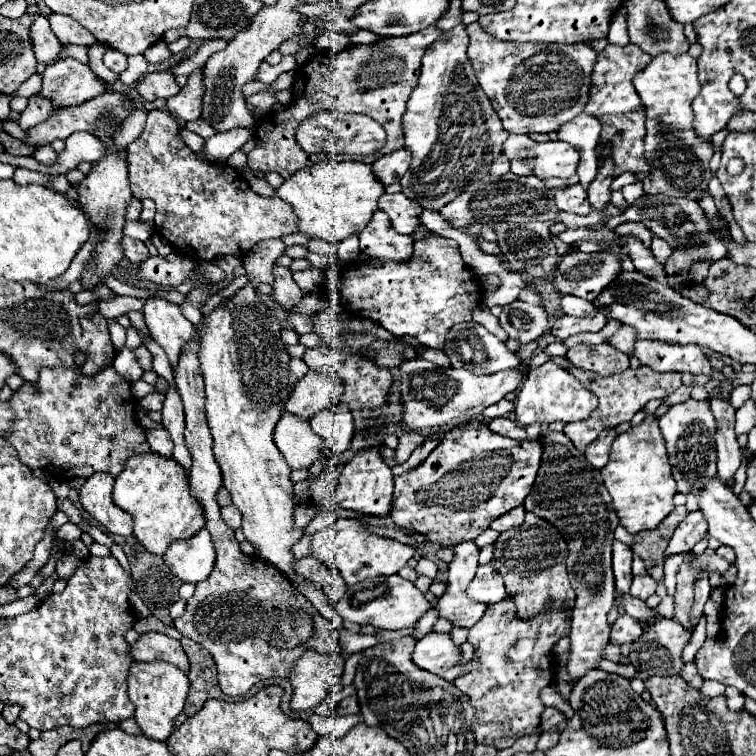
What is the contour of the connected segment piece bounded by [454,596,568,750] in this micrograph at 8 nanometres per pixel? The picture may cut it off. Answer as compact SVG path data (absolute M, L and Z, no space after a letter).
M506 596L504 602L488 606L488 612L482 616L480 624L474 624L468 634L468 642L474 646L476 656L480 658L480 666L472 672L462 674L454 680L454 686L462 690L476 708L476 716L472 722L472 732L476 738L476 744L488 744L497 750L511 747L520 736L540 734L540 716L544 712L544 704L538 698L538 692L552 684L554 680L554 658L552 658L552 646L562 638L568 636L568 616L564 612L558 612L554 608L548 608L540 616L532 620L520 620L516 618L516 608L510 596Z

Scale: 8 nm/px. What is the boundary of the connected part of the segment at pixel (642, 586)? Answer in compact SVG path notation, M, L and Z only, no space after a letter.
M634 556L634 564L632 564L632 588L630 588L630 594L634 598L640 598L640 600L646 600L648 596L652 596L656 592L656 580L652 580L652 576L646 574L646 568L644 568L644 562Z

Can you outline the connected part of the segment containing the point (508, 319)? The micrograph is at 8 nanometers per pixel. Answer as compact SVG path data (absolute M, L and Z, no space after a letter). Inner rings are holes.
M522 300L506 304L498 316L500 326L506 334L520 344L530 344L538 340L548 330L548 314L542 306L532 306Z

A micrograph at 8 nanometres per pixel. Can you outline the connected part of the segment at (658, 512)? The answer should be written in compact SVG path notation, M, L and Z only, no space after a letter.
M646 416L640 426L616 436L610 450L610 460L600 474L612 496L614 512L630 534L656 528L674 510L672 496L676 494L676 482L670 472L666 444L654 416Z

